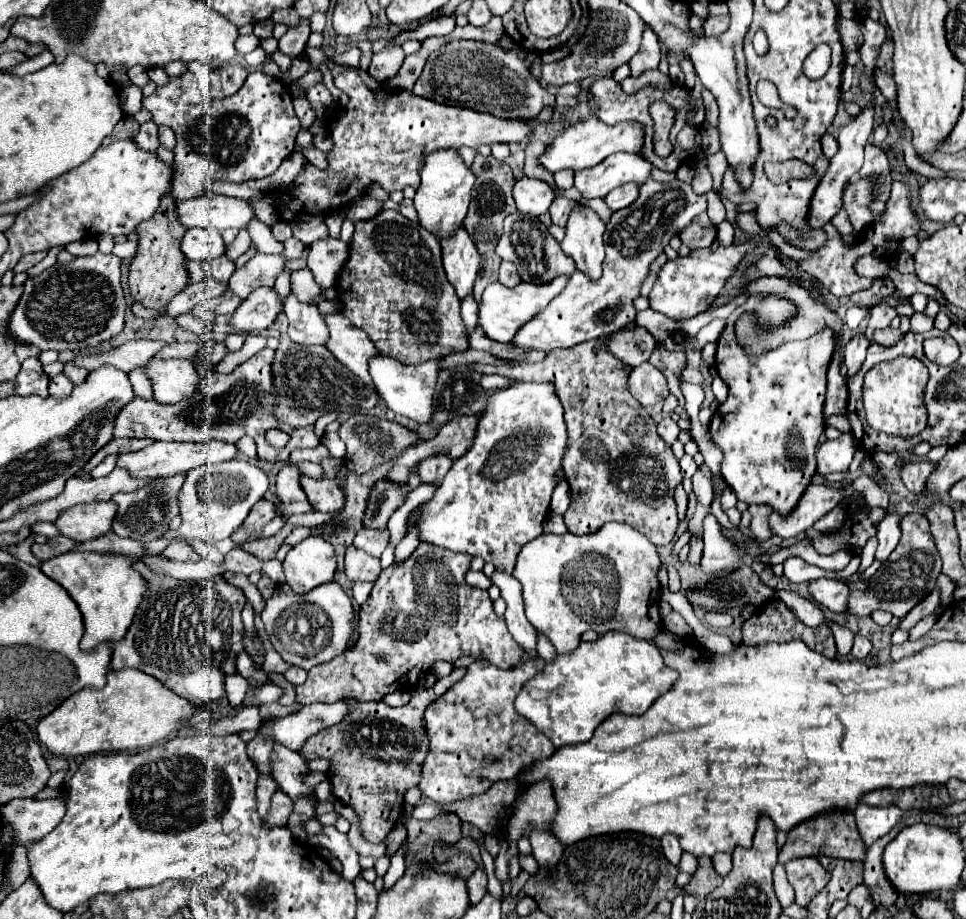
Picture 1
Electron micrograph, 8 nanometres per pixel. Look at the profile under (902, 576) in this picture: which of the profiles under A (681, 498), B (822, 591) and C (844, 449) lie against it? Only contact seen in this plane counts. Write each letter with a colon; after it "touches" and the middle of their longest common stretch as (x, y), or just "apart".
A: apart
B: touches (847, 600)
C: apart

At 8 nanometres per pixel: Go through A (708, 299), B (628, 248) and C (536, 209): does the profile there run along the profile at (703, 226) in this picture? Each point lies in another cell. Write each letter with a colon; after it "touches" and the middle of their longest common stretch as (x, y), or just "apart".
A: touches (700, 247)
B: touches (691, 220)
C: apart

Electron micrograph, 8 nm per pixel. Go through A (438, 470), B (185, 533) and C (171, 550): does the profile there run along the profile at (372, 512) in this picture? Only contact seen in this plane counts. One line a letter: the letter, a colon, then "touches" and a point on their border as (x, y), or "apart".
A: touches (418, 476)
B: apart
C: apart

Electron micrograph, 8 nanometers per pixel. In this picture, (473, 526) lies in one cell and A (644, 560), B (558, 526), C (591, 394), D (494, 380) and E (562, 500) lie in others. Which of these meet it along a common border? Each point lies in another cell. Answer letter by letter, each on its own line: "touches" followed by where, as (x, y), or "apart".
A: touches (521, 550)
B: touches (544, 521)
C: touches (562, 408)
D: touches (502, 388)
E: touches (551, 496)

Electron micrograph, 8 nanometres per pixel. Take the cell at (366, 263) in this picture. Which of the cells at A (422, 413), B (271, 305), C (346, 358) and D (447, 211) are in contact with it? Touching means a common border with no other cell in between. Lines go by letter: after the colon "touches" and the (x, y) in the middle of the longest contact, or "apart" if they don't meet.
A: touches (405, 362)
B: apart
C: touches (360, 329)
D: touches (429, 231)

